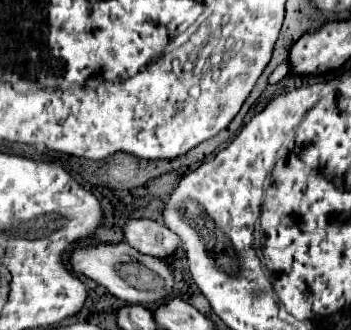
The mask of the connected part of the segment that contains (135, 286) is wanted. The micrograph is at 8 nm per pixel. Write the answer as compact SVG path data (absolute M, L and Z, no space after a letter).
M81 243L71 253L71 267L77 273L97 281L109 293L113 293L119 301L127 305L159 305L173 291L173 273L167 261L157 257L147 257L135 251L127 243L119 245L89 245Z

